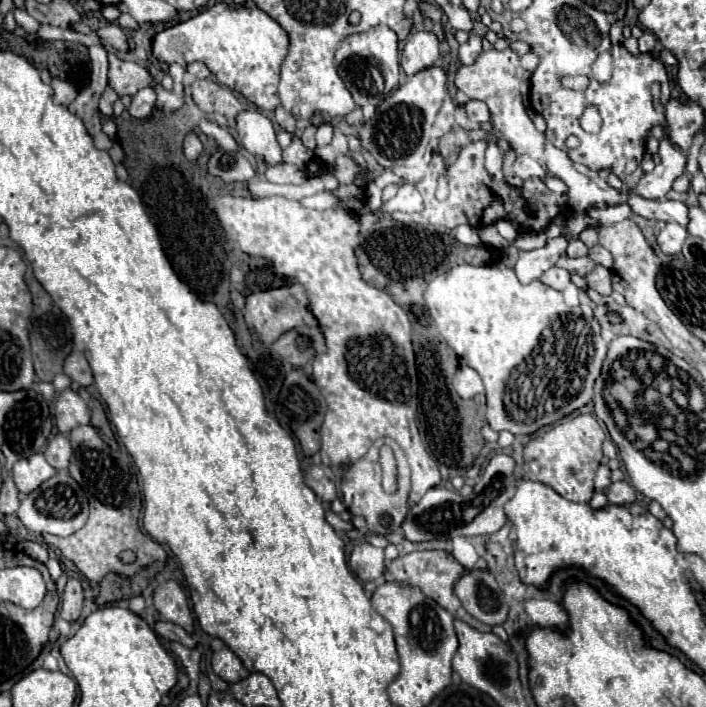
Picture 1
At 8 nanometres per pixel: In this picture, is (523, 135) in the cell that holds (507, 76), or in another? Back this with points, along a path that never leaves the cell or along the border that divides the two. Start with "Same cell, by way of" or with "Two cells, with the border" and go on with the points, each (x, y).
Same cell, by way of (509, 120)

